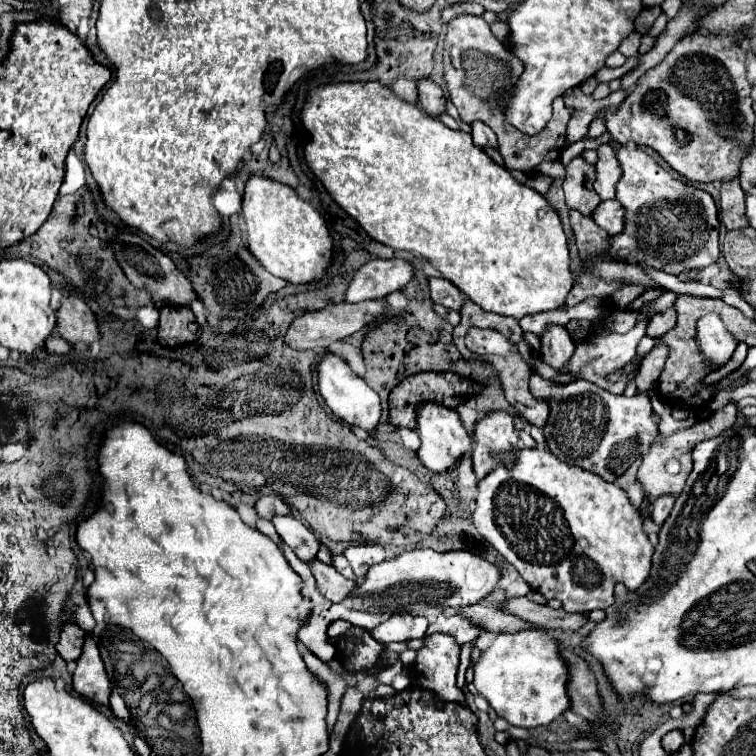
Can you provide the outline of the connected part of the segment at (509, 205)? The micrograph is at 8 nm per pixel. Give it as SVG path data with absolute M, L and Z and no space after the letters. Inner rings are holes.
M377 81L371 83L339 83L339 85L325 85L319 87L313 95L309 95L303 113L301 113L305 129L311 133L311 141L305 145L305 161L311 167L311 171L321 179L329 195L337 201L339 207L343 207L351 217L359 221L359 225L379 243L389 245L393 249L403 251L415 251L421 257L429 259L431 265L451 283L455 283L473 303L477 303L481 309L521 319L525 315L535 315L551 309L559 309L565 305L567 293L571 291L575 283L575 275L571 271L571 257L569 257L569 245L567 237L563 233L561 219L557 211L547 203L543 195L539 195L535 189L517 183L505 167L497 165L491 157L485 155L481 147L477 147L469 133L465 131L453 131L445 127L439 119L427 115L423 109L409 105L401 97L397 97L389 87L379 85Z

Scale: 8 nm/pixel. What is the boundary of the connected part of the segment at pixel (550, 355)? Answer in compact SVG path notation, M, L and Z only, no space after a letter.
M549 327L541 335L541 359L551 365L557 373L565 373L567 361L575 353L575 343L571 341L569 333L565 327Z

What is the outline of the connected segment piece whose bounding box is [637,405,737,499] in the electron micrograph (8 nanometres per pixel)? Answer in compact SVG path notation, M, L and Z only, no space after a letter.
M727 405L725 409L713 413L709 419L689 427L689 429L679 429L675 431L671 437L663 437L661 433L657 433L657 437L651 443L651 449L643 455L643 463L637 471L637 481L641 483L643 495L647 499L657 499L661 495L679 495L685 487L685 481L693 469L693 461L691 461L691 449L695 447L695 443L705 441L705 439L713 439L715 435L719 435L721 431L729 429L735 419L737 419L737 407L735 405Z

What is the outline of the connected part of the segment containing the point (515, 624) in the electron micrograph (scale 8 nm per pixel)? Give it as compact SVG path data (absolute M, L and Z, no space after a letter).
M471 605L467 609L461 609L461 615L469 617L475 625L483 627L485 631L491 633L503 633L503 631L519 631L519 629L529 629L531 625L525 623L523 619L509 615L509 613L495 613L495 607L487 607L487 605Z

